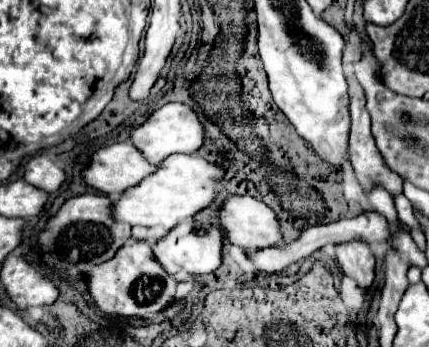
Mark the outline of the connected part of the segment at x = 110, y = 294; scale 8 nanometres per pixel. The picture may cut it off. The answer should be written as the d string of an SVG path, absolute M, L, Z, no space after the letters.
M129 239L113 259L93 267L87 273L87 291L93 299L93 303L107 315L119 315L119 317L141 317L141 319L153 318L171 303L173 299L173 277L155 263L153 251L147 243Z

